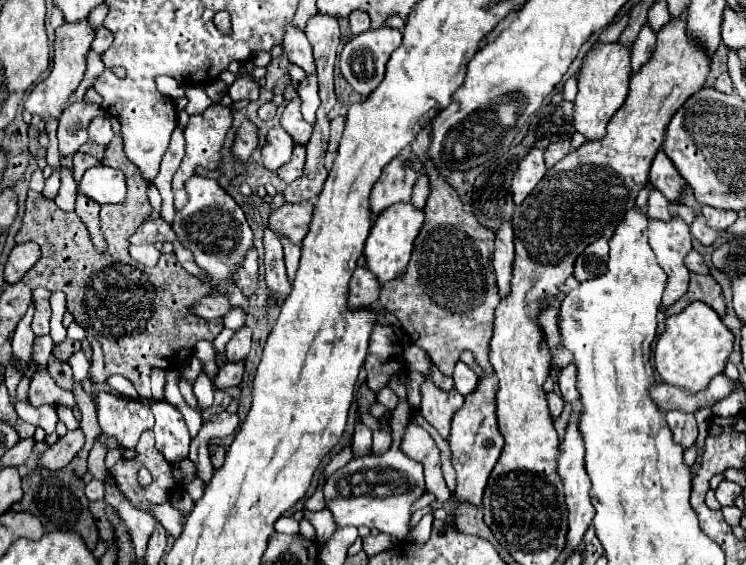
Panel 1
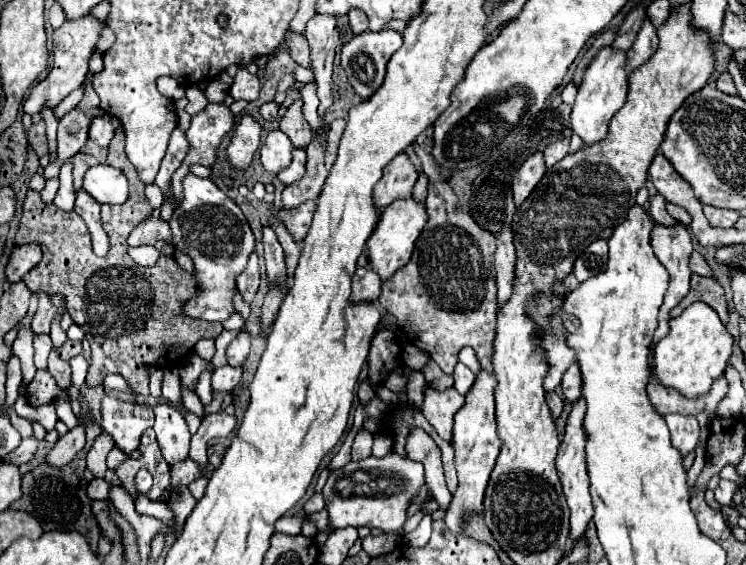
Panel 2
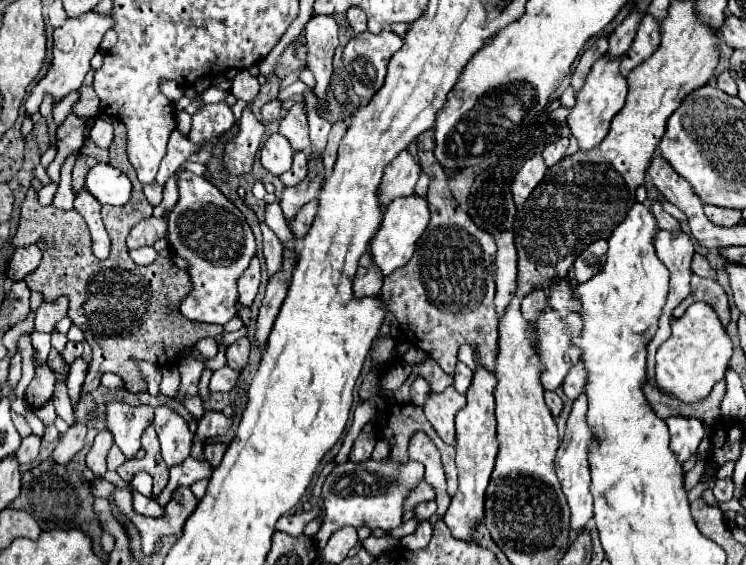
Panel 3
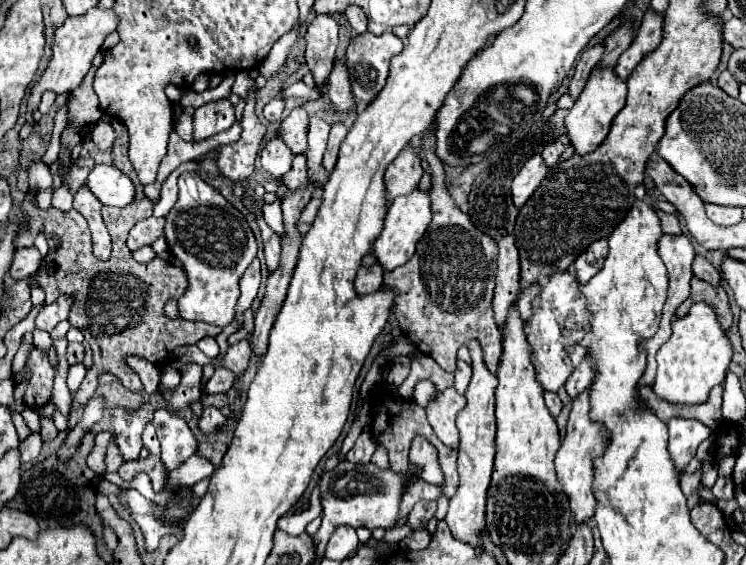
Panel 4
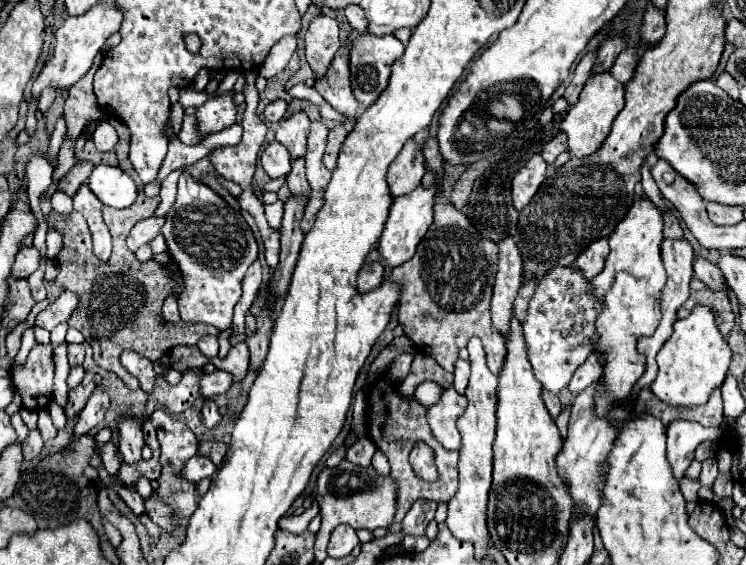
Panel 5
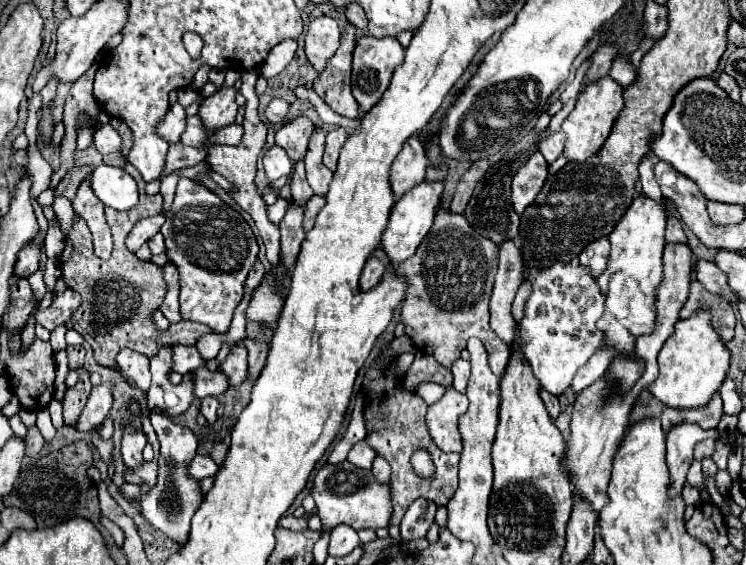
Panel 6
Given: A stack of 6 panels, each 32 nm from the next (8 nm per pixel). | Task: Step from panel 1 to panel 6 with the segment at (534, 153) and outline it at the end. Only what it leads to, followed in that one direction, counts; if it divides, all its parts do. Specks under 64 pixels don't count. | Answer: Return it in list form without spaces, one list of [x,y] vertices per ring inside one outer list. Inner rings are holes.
[[[540,152],[532,154],[530,160],[514,174],[514,178],[512,178],[512,204],[518,214],[522,214],[524,208],[534,202],[546,176],[548,176],[548,164],[540,156]]]

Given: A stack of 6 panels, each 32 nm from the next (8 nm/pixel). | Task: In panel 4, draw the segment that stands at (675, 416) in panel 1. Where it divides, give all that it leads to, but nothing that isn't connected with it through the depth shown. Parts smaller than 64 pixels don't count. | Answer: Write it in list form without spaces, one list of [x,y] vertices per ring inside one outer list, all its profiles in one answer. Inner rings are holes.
[[[672,418],[668,422],[668,430],[670,430],[668,450],[670,450],[670,456],[680,472],[694,458],[698,444],[706,438],[714,438],[714,430],[704,426],[698,420]]]

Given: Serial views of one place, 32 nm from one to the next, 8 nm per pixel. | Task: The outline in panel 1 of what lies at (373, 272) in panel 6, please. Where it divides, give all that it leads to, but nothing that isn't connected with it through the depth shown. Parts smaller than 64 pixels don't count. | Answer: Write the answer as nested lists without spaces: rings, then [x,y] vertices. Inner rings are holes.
[[[356,268],[348,286],[348,308],[368,308],[378,300],[380,286],[376,276],[366,268]]]

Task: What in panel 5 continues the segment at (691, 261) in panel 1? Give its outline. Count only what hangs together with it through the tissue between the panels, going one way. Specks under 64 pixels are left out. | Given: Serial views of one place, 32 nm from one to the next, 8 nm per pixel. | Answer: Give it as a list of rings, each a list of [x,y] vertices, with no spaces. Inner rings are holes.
[[[698,256],[694,260],[694,276],[698,280],[702,280],[704,284],[710,284],[710,288],[726,288],[726,282],[724,282],[720,268],[714,266],[712,262],[708,262],[706,258]]]

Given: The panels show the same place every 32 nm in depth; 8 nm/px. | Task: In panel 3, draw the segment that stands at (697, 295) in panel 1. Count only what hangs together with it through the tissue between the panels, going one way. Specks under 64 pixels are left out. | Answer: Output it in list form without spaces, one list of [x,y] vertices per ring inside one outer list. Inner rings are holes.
[[[692,276],[692,292],[688,294],[686,300],[682,300],[682,302],[674,308],[672,316],[674,316],[674,318],[680,318],[680,316],[686,312],[686,308],[688,308],[690,304],[694,304],[696,300],[702,300],[702,302],[710,304],[710,306],[714,308],[714,312],[718,314],[720,322],[722,322],[724,326],[728,326],[728,322],[730,322],[730,308],[728,308],[728,300],[726,300],[724,288],[722,288],[716,280],[700,278],[700,276]]]

